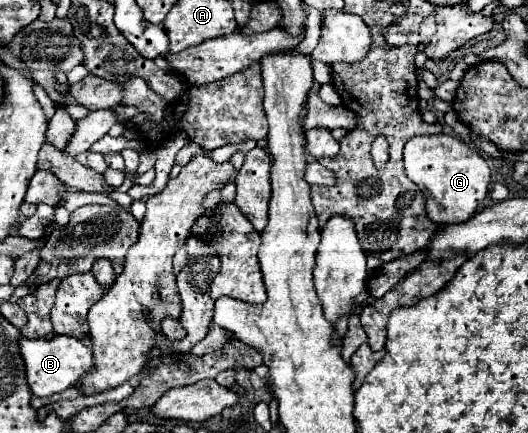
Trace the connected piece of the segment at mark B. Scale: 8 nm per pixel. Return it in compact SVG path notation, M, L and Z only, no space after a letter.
M53 336L51 340L21 338L19 352L25 362L27 386L33 396L51 396L55 392L63 392L65 388L73 386L81 376L85 376L89 368L93 368L91 348L87 348L79 338L71 338L71 336Z

